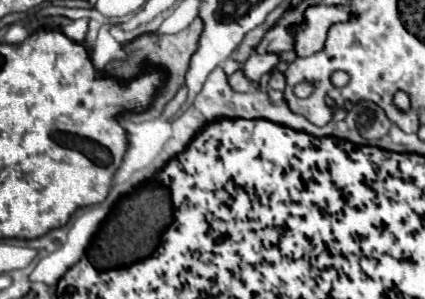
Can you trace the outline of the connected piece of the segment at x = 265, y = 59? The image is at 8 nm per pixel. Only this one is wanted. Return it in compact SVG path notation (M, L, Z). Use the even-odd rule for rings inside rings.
M252 54L242 66L240 70L244 72L244 76L250 80L250 82L260 82L260 78L270 72L276 64L280 62L278 54Z

